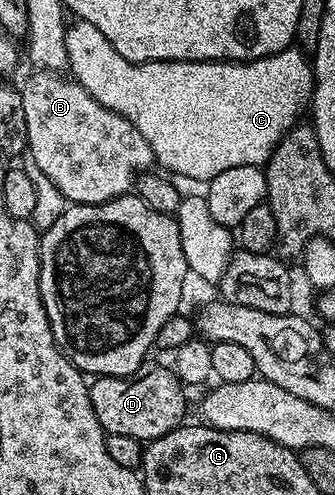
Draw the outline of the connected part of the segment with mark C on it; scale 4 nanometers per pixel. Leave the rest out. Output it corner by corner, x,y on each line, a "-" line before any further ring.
79,19
69,20
65,28
65,37
68,67
76,84
81,85
95,101
102,103
102,107
106,107
129,121
133,128
136,129
138,135
150,147
155,164
161,170
167,171
177,178
189,177
192,181
207,183
213,181
218,175
222,175
222,171
230,171
230,167
246,167
247,165
267,166
273,153
279,149
280,142
293,129
297,128
299,121
296,120
299,119
300,112
303,109
305,112
309,108
312,99
314,69
309,62
308,65
304,62
303,57
300,55
301,50
296,47
286,48
281,53
263,57
258,61
131,61
122,55
118,55
118,51
114,51
110,39
106,39
106,35
102,35
102,31
98,31
98,27
94,27
94,23
86,23

